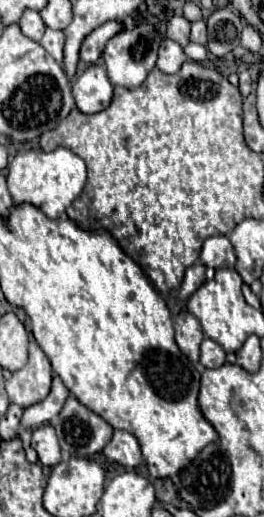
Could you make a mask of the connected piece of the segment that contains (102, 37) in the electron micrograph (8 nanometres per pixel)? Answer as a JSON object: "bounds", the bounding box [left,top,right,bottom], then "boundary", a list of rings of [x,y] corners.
{"bounds":[81,21,121,64],"boundary":[[[115,21],[105,22],[103,26],[99,26],[97,30],[93,30],[87,38],[85,38],[85,42],[83,42],[83,46],[81,46],[81,60],[83,62],[87,62],[87,64],[95,64],[97,60],[99,60],[99,56],[101,56],[101,52],[103,52],[103,48],[105,48],[105,44],[117,34],[117,32],[121,32],[121,24]]]}

